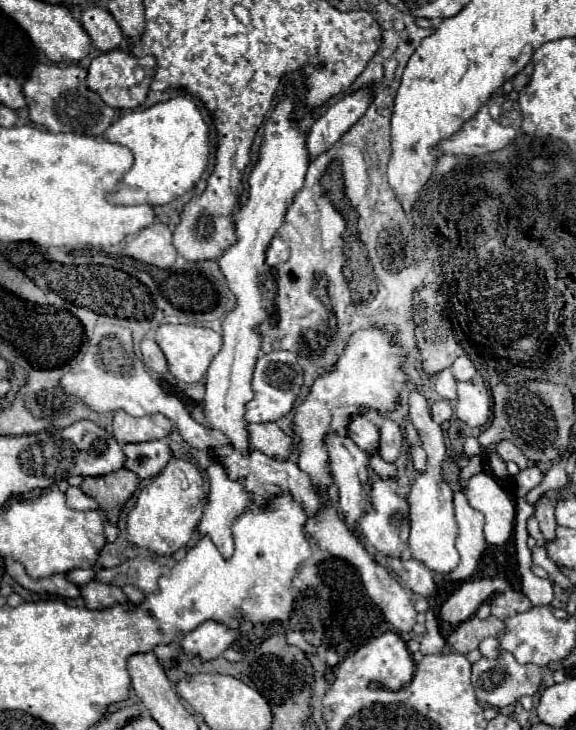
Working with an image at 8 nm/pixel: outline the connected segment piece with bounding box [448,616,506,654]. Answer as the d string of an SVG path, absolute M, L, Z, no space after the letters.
M472 616L470 620L462 622L450 636L448 636L448 646L454 648L460 654L466 654L486 638L486 636L498 636L506 634L504 620L496 616L488 616L486 620L480 620L478 616Z

